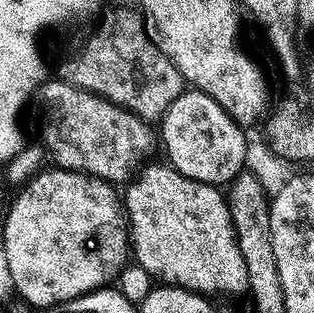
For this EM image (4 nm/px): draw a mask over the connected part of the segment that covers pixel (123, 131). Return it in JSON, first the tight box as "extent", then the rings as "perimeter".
{"extent":[39,77,155,185],"perimeter":[[[60,77],[46,78],[39,88],[39,99],[40,95],[39,143],[62,171],[82,171],[106,183],[121,185],[145,161],[145,154],[152,149],[153,143],[155,147],[155,135],[149,132],[150,124],[146,120],[101,95],[73,87]]]}

